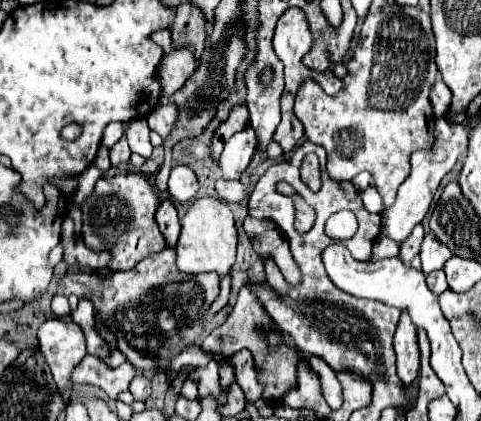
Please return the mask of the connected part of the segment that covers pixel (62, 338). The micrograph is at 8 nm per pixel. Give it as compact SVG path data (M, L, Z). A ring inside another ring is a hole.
M49 319L39 327L39 349L59 387L69 387L71 371L85 357L85 337L79 325Z

